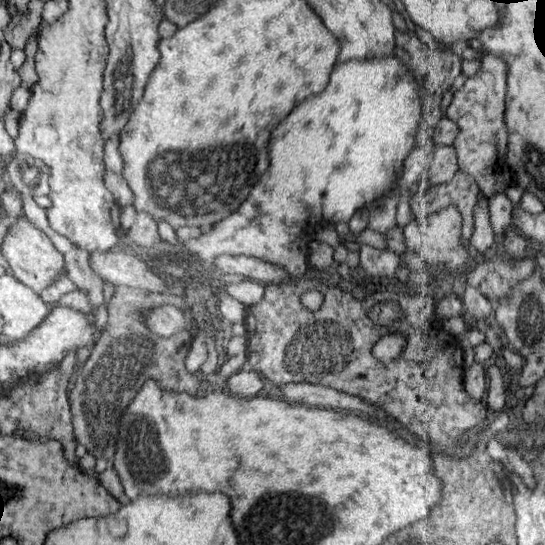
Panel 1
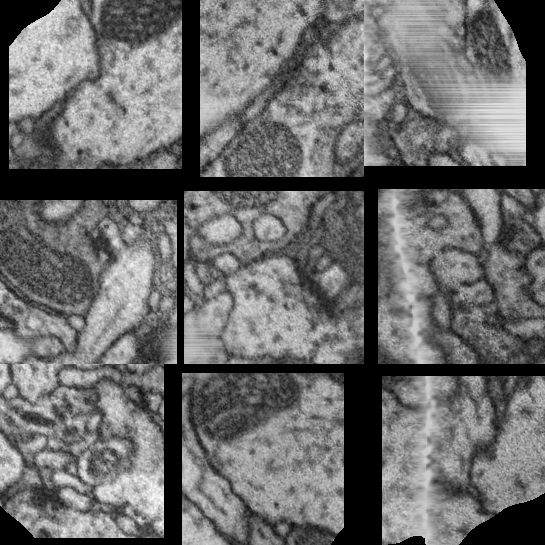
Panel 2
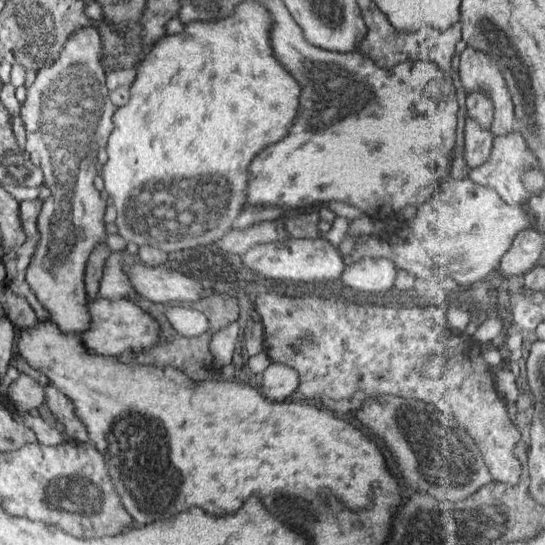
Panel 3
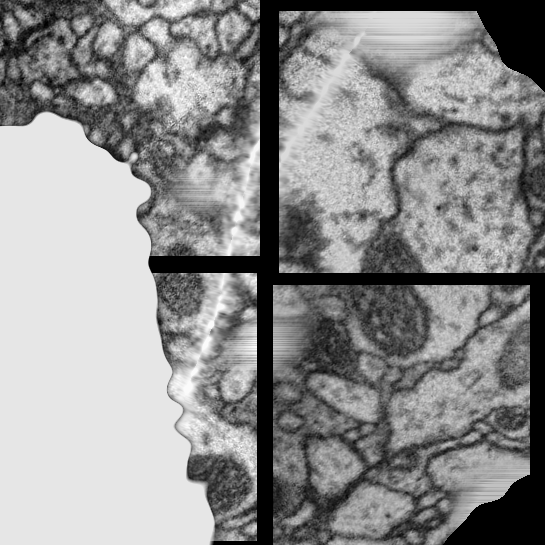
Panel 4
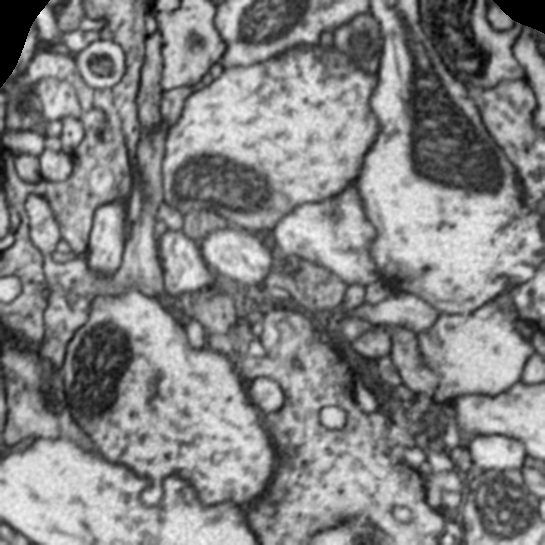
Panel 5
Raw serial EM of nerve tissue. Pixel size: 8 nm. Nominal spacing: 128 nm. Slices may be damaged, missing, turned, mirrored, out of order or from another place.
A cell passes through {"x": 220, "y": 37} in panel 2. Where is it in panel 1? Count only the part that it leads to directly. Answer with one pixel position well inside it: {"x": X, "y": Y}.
{"x": 321, "y": 483}

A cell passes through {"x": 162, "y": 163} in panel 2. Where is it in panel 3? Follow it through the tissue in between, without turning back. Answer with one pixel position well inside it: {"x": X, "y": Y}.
{"x": 280, "y": 382}

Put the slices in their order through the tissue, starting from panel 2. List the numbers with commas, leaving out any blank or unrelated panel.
2, 1, 4, 3, 5

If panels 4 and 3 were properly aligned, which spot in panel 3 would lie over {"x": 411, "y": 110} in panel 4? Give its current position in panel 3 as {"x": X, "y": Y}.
{"x": 336, "y": 71}

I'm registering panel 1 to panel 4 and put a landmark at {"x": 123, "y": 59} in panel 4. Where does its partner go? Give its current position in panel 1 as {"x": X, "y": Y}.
{"x": 496, "y": 265}

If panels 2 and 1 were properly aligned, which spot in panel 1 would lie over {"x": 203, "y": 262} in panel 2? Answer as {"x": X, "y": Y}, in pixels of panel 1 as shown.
{"x": 243, "y": 304}

